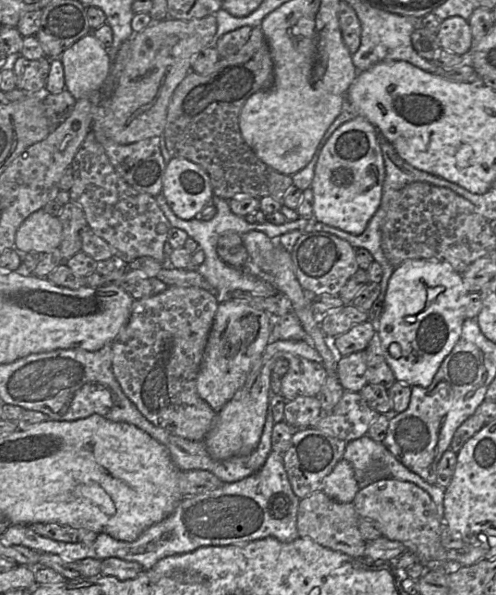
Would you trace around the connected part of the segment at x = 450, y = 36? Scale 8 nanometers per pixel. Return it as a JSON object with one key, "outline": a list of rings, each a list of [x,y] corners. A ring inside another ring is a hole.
{"outline":[[[453,16],[443,20],[436,33],[441,49],[467,57],[472,49],[473,37],[468,20]]]}

